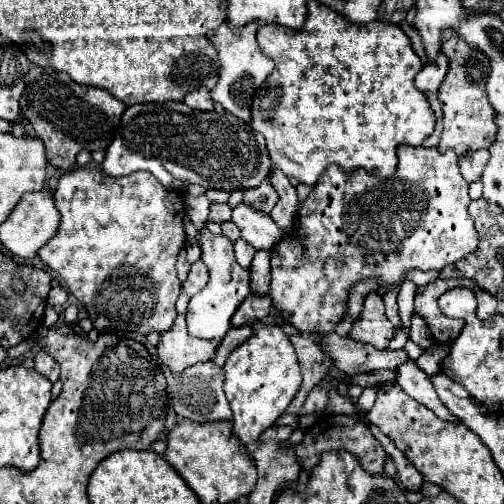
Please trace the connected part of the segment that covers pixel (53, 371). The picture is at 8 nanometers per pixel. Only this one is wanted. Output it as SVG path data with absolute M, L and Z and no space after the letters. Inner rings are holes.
M38 350L38 352L36 352L34 364L36 364L34 368L36 368L42 376L46 376L50 382L56 382L56 380L58 380L58 376L60 376L58 364L56 364L56 360L54 360L52 356L48 356L44 350Z

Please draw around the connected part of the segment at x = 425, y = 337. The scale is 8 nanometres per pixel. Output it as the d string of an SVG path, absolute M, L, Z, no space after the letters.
M412 314L412 326L410 326L410 340L416 342L418 346L422 346L424 350L428 350L428 346L432 344L432 338L430 338L430 330L426 326L426 322L418 316L418 314Z

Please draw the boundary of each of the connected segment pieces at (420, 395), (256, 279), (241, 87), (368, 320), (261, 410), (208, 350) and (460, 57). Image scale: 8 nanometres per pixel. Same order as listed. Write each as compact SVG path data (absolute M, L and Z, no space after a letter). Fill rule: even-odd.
M408 360L404 366L398 368L398 376L396 382L402 386L402 390L412 396L414 400L418 400L420 404L428 406L432 412L436 412L438 418L446 420L446 422L460 422L460 418L456 418L454 414L448 412L448 408L440 402L438 394L434 392L434 386L428 378L426 372L422 372L412 360Z
M260 250L256 252L254 260L252 260L252 268L250 268L250 288L256 294L268 294L270 290L270 252Z
M224 22L214 34L208 36L208 40L214 44L218 58L220 58L220 72L218 72L218 84L212 88L210 96L214 102L222 104L222 108L246 122L250 122L250 108L252 108L252 94L262 86L264 78L274 70L274 62L266 58L256 42L256 30L258 24L246 24L242 28L230 28L228 22Z
M370 292L364 300L364 310L360 314L360 320L354 322L350 336L358 342L370 344L378 350L384 350L390 340L394 338L396 328L388 322L384 314L384 302L378 292Z
M266 322L252 324L252 336L236 350L232 350L224 364L224 372L224 392L234 412L232 432L244 444L256 442L264 430L274 426L274 422L286 412L288 404L298 394L302 382L300 366L290 338L280 326Z
M178 314L172 328L160 336L158 356L172 372L182 372L196 362L212 360L216 346L218 342L188 336L186 320L182 314Z
M462 38L446 40L442 44L442 52L450 58L450 66L438 88L438 98L444 110L444 130L440 136L438 150L454 150L458 156L462 156L480 148L490 148L498 130L494 124L494 110L486 100L486 80L490 74L490 62L482 52L472 50Z

